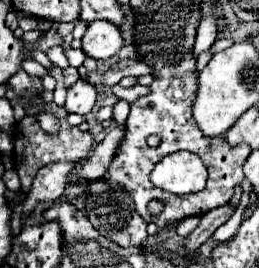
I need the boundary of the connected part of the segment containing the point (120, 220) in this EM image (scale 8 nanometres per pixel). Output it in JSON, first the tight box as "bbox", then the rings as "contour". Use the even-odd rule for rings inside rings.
{"bbox":[85,182,147,248],"contour":[[[99,182],[91,184],[91,198],[85,200],[89,220],[105,238],[123,248],[143,246],[147,240],[147,224],[137,214],[131,196],[125,190],[107,190]]]}

